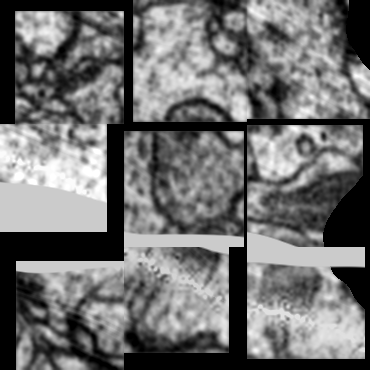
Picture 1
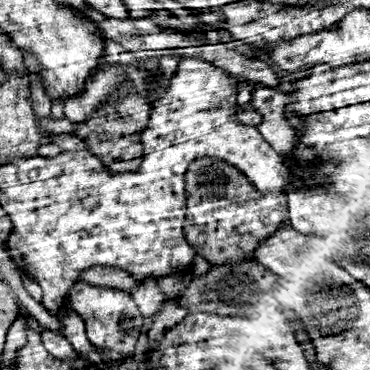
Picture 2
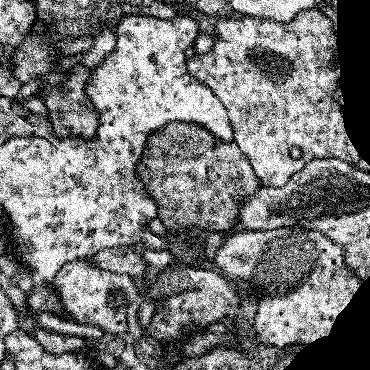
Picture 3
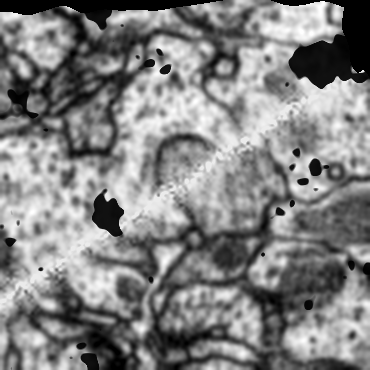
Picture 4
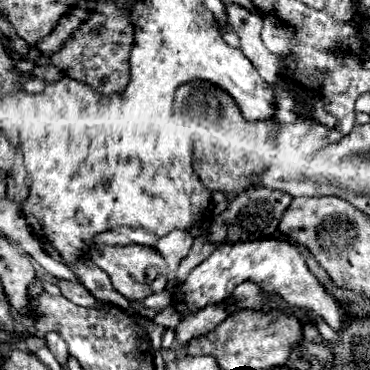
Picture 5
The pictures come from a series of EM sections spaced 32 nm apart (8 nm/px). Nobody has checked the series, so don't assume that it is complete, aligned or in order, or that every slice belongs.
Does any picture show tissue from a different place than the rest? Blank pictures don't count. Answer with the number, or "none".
none

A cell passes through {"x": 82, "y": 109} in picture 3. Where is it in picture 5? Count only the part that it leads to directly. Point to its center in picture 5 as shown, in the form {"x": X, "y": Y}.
{"x": 97, "y": 54}

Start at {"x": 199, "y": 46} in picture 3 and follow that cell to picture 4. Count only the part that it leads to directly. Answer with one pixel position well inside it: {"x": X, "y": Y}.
{"x": 223, "y": 67}

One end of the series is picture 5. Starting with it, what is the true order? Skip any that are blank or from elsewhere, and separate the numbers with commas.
5, 2, 1, 4, 3

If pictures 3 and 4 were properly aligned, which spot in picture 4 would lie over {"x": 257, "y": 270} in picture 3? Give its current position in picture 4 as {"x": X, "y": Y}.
{"x": 283, "y": 284}

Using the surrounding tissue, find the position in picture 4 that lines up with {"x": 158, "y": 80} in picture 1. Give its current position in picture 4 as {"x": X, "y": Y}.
{"x": 154, "y": 108}

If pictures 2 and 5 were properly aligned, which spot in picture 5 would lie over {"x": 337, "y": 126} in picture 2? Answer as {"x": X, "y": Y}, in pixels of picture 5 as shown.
{"x": 313, "y": 48}

